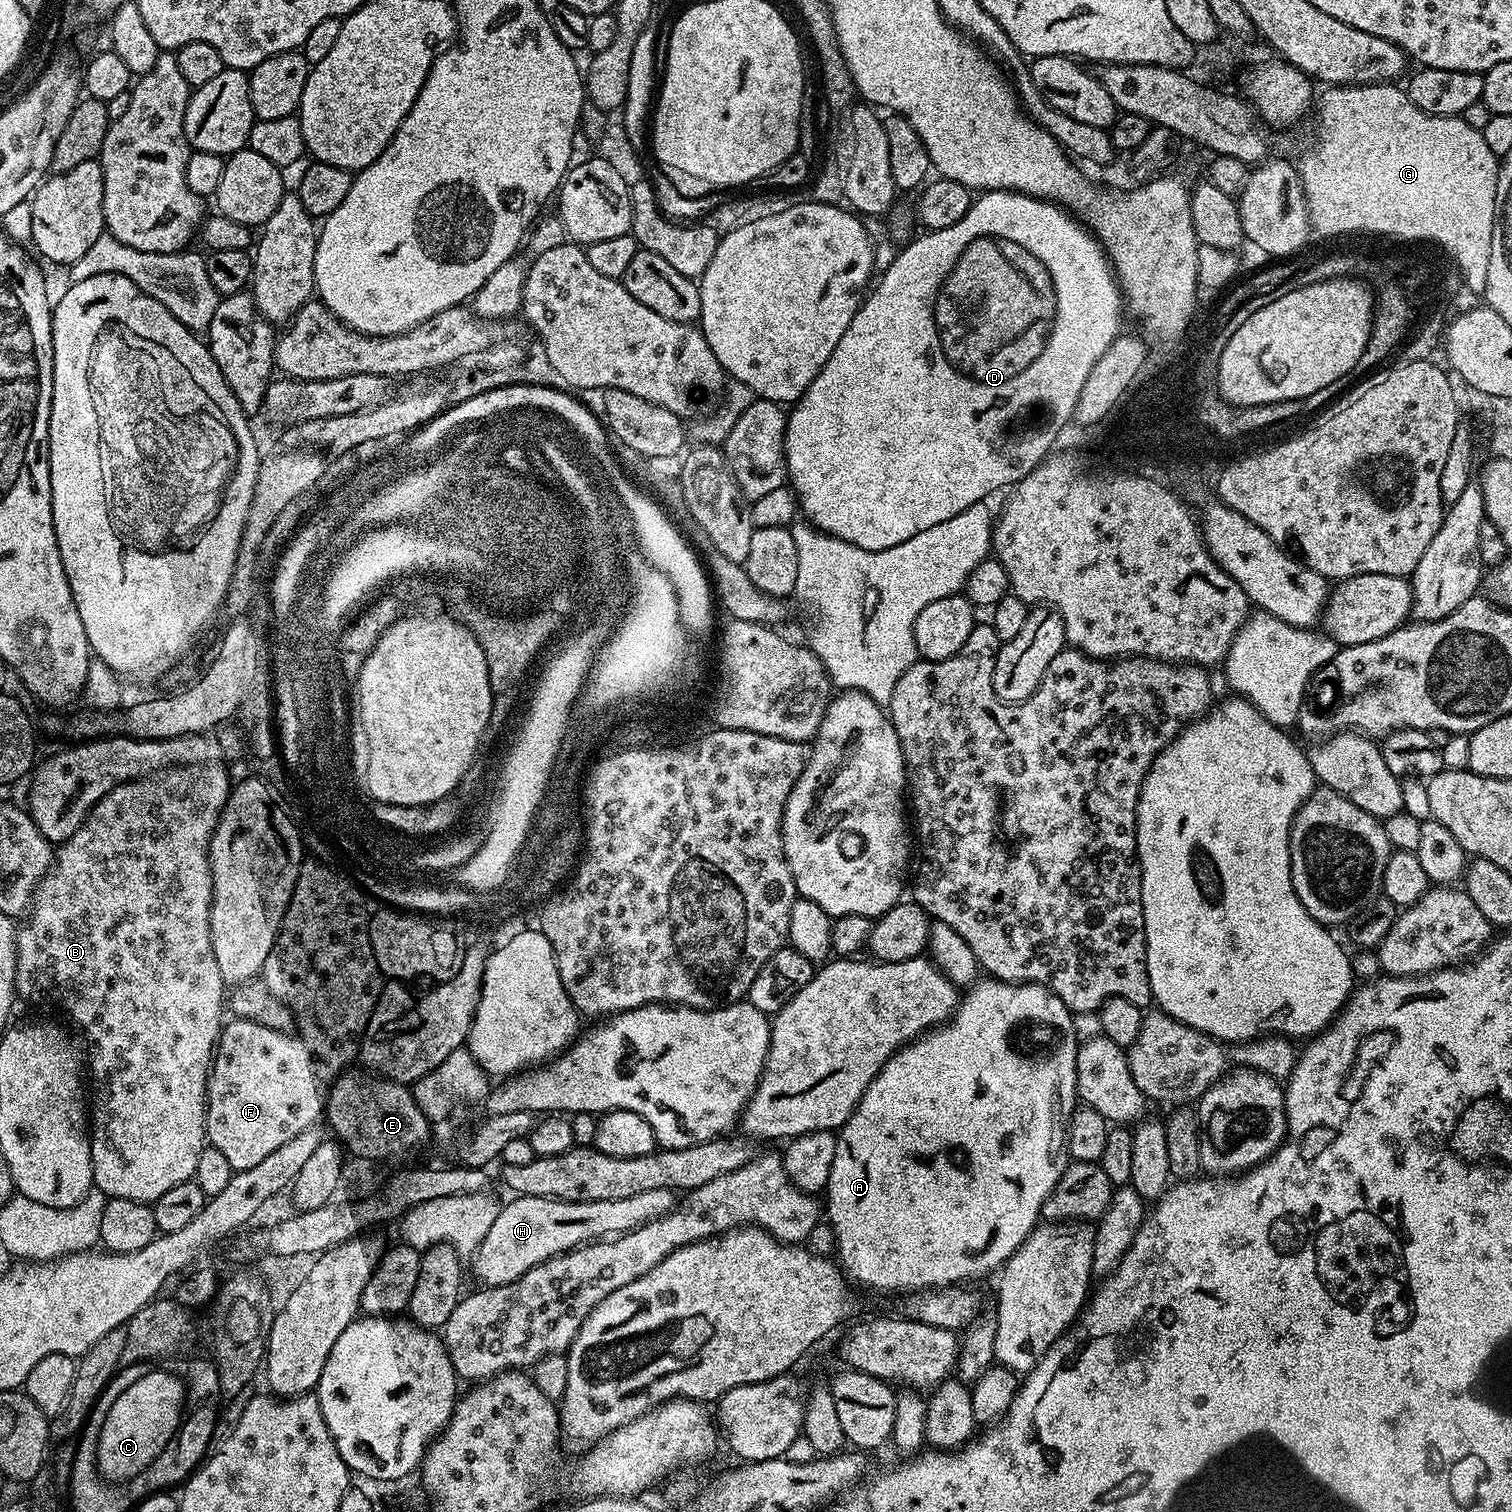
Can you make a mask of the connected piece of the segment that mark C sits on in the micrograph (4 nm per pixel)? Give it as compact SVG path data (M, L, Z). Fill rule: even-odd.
M149 1370L138 1382L131 1384L106 1412L102 1423L101 1438L97 1448L97 1466L100 1474L109 1482L132 1480L136 1475L147 1473L163 1454L164 1448L173 1443L179 1433L182 1417L186 1412L186 1385L175 1371L156 1372Z

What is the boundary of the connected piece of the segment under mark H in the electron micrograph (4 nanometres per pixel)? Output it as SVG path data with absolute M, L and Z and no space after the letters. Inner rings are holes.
M671 1188L662 1190L642 1190L642 1194L634 1194L634 1198L614 1198L610 1202L570 1202L554 1198L538 1198L519 1196L501 1207L498 1218L494 1218L494 1226L490 1226L490 1234L482 1242L479 1251L474 1254L476 1260L476 1276L485 1288L501 1288L521 1280L531 1268L545 1264L554 1256L562 1256L572 1249L585 1244L595 1244L602 1240L623 1236L625 1232L633 1232L655 1220L667 1216L677 1207L677 1193Z

